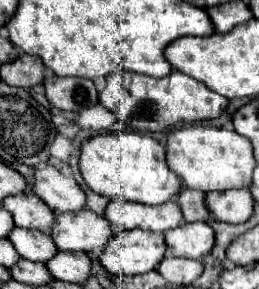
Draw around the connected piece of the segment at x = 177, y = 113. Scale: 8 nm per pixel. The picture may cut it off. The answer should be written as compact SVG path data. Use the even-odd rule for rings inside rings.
M178 70L160 80L136 72L116 72L106 78L106 88L100 92L100 104L112 110L114 116L134 132L166 132L178 124L214 120L228 108L224 96Z

